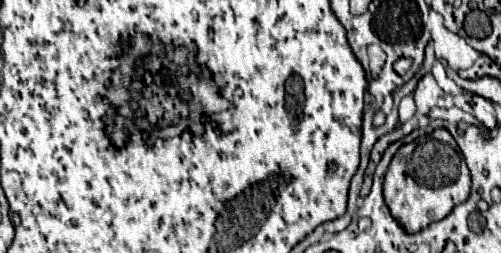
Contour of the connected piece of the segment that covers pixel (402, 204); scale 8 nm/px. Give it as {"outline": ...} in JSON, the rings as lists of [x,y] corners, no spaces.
{"outline":[[[435,130],[433,134],[421,138],[413,146],[401,146],[391,160],[383,182],[385,204],[389,206],[391,216],[409,234],[427,228],[431,222],[443,220],[457,204],[469,198],[469,192],[469,168],[465,164],[463,154],[459,152],[459,146],[447,130]]]}

